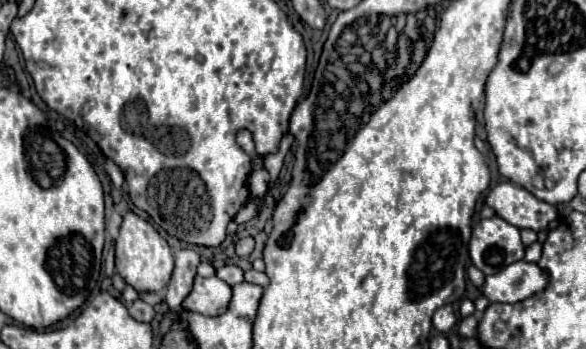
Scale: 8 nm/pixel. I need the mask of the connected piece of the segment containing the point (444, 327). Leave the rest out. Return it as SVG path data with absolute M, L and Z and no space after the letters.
M443 305L435 311L433 315L433 327L441 333L449 333L453 329L453 325L457 323L457 317L453 313L453 307L451 305Z

